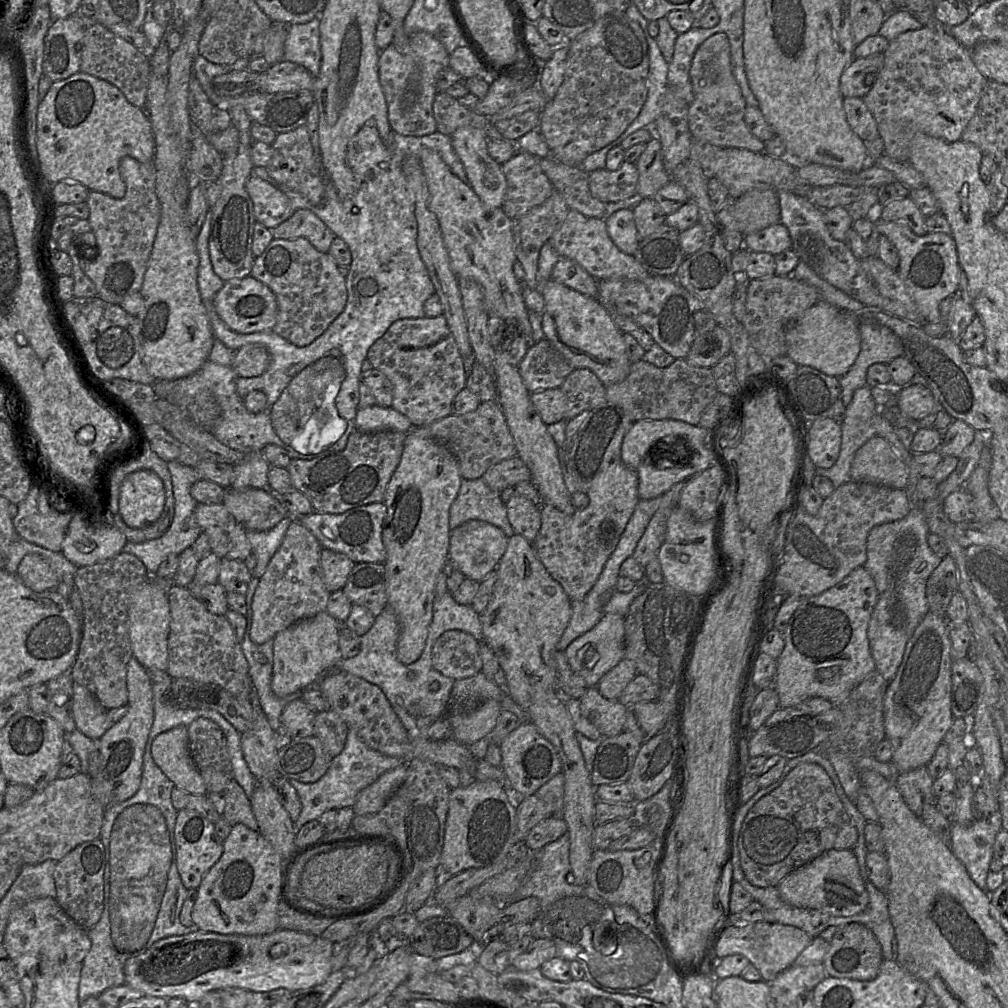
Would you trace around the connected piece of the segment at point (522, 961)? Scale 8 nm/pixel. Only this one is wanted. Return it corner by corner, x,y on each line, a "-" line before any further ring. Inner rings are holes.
527,936
513,949
509,950
509,960
513,970
530,971
539,969
544,962
558,957
556,945
552,940

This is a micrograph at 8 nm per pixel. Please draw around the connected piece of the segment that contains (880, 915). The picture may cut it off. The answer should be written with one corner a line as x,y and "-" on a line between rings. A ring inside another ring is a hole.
866,880
865,885
869,894
869,904
863,912
850,917
852,922
865,925
875,934
882,947
883,960
891,959
895,930
889,915
888,897
870,881

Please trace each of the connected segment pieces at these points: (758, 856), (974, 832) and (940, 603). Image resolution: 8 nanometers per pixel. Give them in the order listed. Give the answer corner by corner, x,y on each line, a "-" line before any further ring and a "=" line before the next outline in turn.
802,763
788,773
779,787
763,796
749,810
741,825
737,847
747,880
758,887
777,887
791,872
828,850
853,850
857,838
857,829
827,772
815,763
=
1001,813
969,824
952,823
952,852
963,863
977,886
989,893
987,876
993,857
993,843
1002,829
=
947,555
926,582
929,611
945,616
953,594
958,590
958,572
954,559

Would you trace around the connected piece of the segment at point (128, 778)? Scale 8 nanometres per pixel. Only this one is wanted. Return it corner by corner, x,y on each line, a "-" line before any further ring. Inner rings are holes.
132,657
127,665
127,713
99,739
98,750
90,753
91,792
105,809
133,796
141,782
143,754
154,720
152,681
145,668

